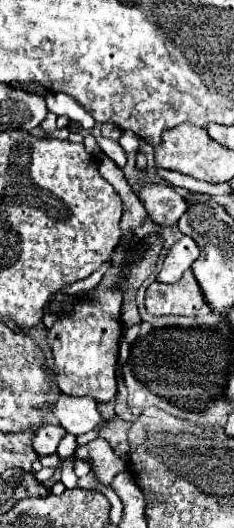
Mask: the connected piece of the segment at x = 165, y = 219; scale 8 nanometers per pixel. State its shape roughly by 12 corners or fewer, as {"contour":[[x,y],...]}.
{"contour":[[146,185],[140,199],[156,223],[168,227],[188,203],[174,187]]}

